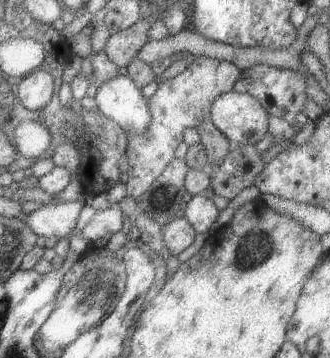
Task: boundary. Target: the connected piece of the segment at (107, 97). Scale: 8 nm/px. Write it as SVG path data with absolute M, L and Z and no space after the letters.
M119 74L101 84L95 97L98 108L119 122L128 135L145 134L153 122L150 98L141 89L133 77Z

